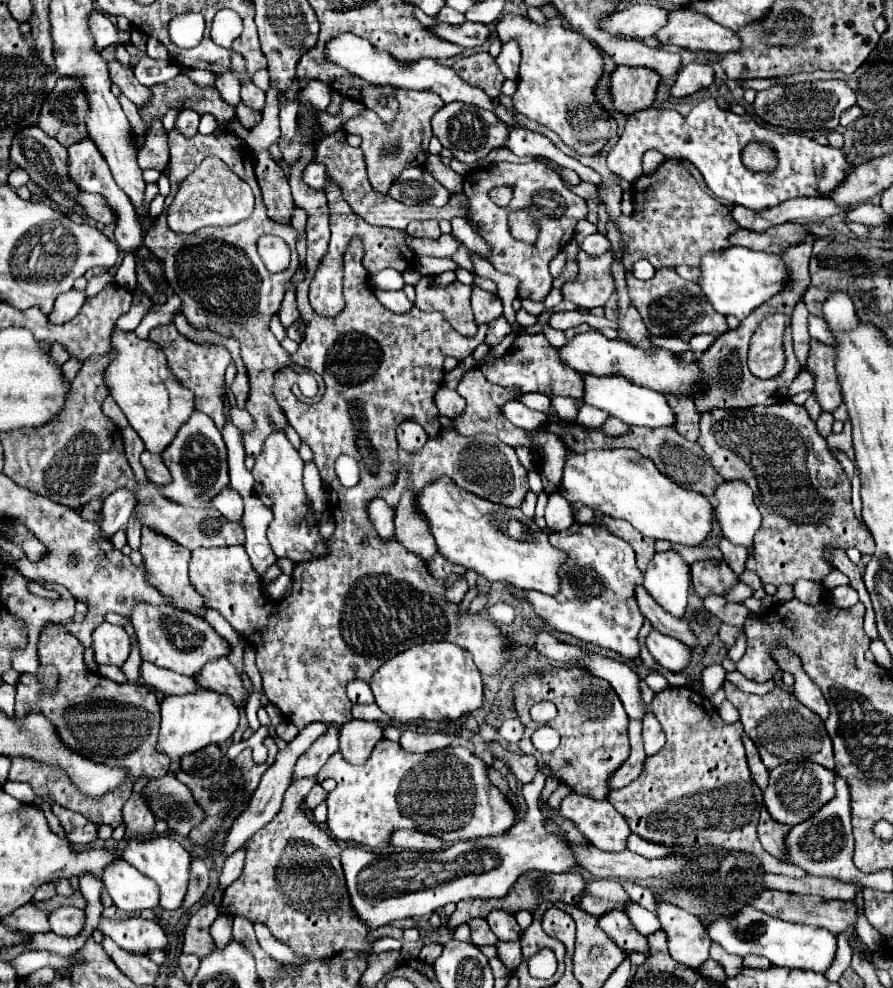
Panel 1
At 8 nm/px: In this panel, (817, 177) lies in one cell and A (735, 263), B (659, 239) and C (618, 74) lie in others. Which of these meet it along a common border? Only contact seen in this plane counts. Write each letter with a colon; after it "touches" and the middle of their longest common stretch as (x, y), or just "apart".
A: apart
B: touches (721, 199)
C: touches (639, 110)

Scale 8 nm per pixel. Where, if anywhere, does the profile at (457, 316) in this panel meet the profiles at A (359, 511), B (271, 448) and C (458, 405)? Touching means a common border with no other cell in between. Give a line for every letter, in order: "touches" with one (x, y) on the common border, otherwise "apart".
A: touches (447, 321)
B: apart
C: apart

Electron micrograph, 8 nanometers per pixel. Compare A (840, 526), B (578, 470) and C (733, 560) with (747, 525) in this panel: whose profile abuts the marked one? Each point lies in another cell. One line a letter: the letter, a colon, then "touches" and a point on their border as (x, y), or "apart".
A: touches (755, 504)
B: touches (712, 508)
C: touches (736, 544)

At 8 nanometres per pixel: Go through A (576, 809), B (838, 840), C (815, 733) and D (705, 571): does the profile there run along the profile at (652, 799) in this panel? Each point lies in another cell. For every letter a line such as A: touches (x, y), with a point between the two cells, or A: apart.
A: touches (620, 814)
B: touches (796, 866)
C: touches (742, 726)
D: apart

